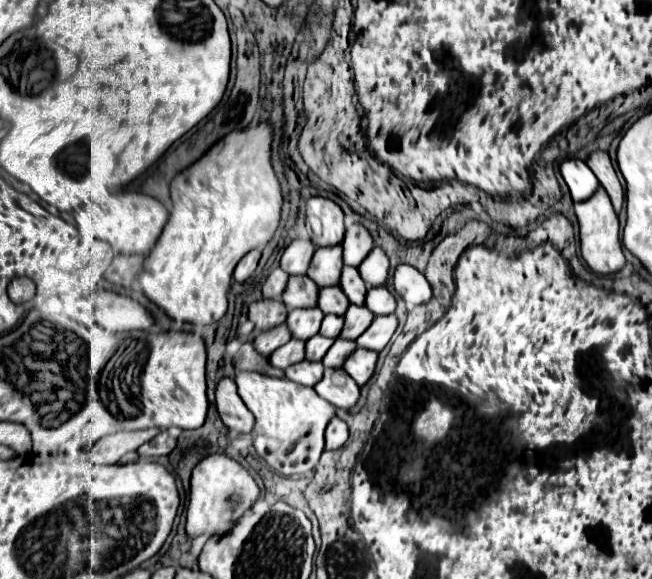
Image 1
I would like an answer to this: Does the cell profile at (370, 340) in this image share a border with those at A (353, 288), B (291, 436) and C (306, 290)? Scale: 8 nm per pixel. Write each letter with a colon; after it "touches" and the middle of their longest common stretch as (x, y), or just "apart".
A: apart
B: apart
C: apart

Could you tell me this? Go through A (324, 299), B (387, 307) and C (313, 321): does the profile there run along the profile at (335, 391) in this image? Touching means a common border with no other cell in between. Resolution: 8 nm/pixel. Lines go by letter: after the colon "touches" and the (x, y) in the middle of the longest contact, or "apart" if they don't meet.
A: apart
B: apart
C: apart

